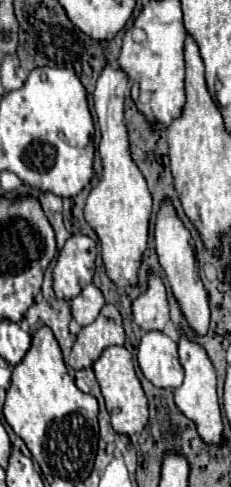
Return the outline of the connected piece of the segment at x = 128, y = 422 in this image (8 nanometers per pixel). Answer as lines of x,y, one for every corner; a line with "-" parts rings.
107,347
103,351
103,355
93,363
93,371
95,377
99,381
107,411
111,415
111,425
117,433
125,433
125,435
135,435
141,433
143,427
147,425
149,413
147,413
147,397
141,389
141,383
135,375
133,369
133,357
125,347

